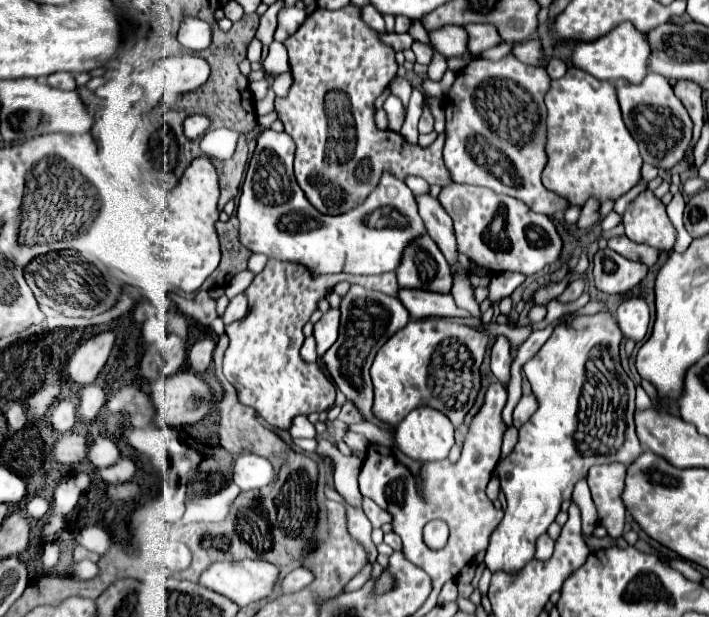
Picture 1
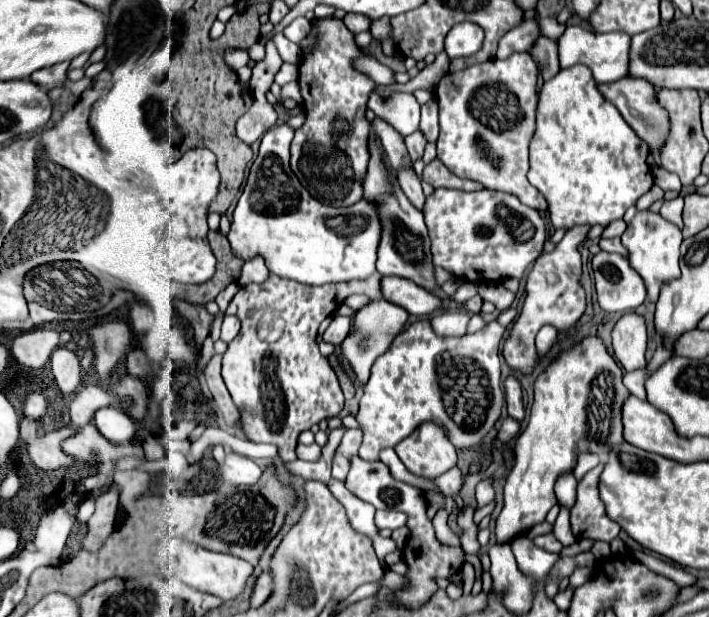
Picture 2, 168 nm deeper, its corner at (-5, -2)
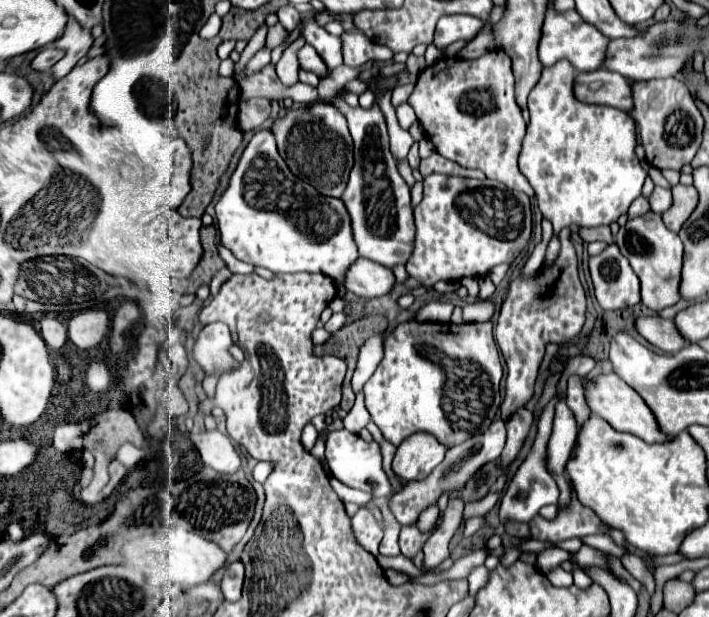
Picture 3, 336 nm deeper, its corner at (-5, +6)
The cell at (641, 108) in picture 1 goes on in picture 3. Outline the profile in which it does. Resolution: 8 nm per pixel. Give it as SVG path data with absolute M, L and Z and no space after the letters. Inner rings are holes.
M609 69L579 73L575 81L575 97L585 103L617 107L625 113L633 111L631 81Z

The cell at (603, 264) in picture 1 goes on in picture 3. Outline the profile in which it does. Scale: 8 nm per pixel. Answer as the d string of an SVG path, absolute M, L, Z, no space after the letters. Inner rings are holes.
M615 243L607 245L599 255L589 257L589 271L591 271L595 297L603 309L623 309L623 307L633 307L639 303L639 297L641 297L639 295L639 291L641 291L639 277L635 275L629 261L621 255L621 251Z

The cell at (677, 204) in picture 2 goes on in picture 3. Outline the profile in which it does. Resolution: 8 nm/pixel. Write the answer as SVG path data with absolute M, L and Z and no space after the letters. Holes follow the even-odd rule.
M655 187L655 191L653 191L651 197L649 197L649 203L651 203L651 209L653 209L653 211L665 213L665 211L671 209L671 205L673 205L673 195L671 195L669 189Z

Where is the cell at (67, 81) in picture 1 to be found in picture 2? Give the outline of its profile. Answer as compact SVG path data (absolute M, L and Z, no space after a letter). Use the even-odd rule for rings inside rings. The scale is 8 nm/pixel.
M63 61L61 65L51 65L49 69L39 69L37 73L33 73L31 79L37 85L41 85L43 89L53 89L53 87L59 87L67 79L67 67L69 67L69 61Z

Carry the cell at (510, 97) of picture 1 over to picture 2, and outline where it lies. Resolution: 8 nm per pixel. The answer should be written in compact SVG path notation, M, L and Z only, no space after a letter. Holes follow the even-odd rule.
M513 53L509 59L491 59L463 71L447 73L437 89L439 139L437 157L457 177L483 183L485 189L507 191L521 203L543 213L547 201L529 185L529 141L535 131L539 71L529 53Z

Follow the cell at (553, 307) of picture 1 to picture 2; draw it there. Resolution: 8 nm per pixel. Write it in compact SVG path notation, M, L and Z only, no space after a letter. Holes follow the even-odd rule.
M419 319L407 325L403 333L399 333L393 339L389 349L381 357L377 357L377 361L371 367L371 377L363 387L363 397L359 403L361 407L357 413L357 421L363 425L363 443L359 447L359 455L367 461L379 459L381 449L395 447L425 421L441 425L449 441L457 449L471 449L483 445L485 437L499 421L505 403L505 393L501 387L501 361L499 361L499 343L504 335L505 327L496 320L485 325L483 331L465 337L439 337L433 333L427 319Z

